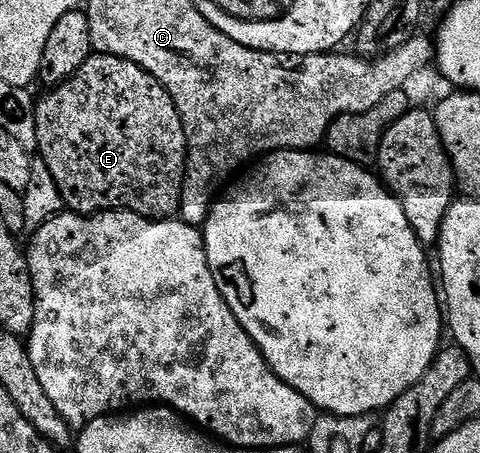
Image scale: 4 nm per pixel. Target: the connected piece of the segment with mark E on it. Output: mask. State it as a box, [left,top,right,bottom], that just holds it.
[36,55,188,220]

